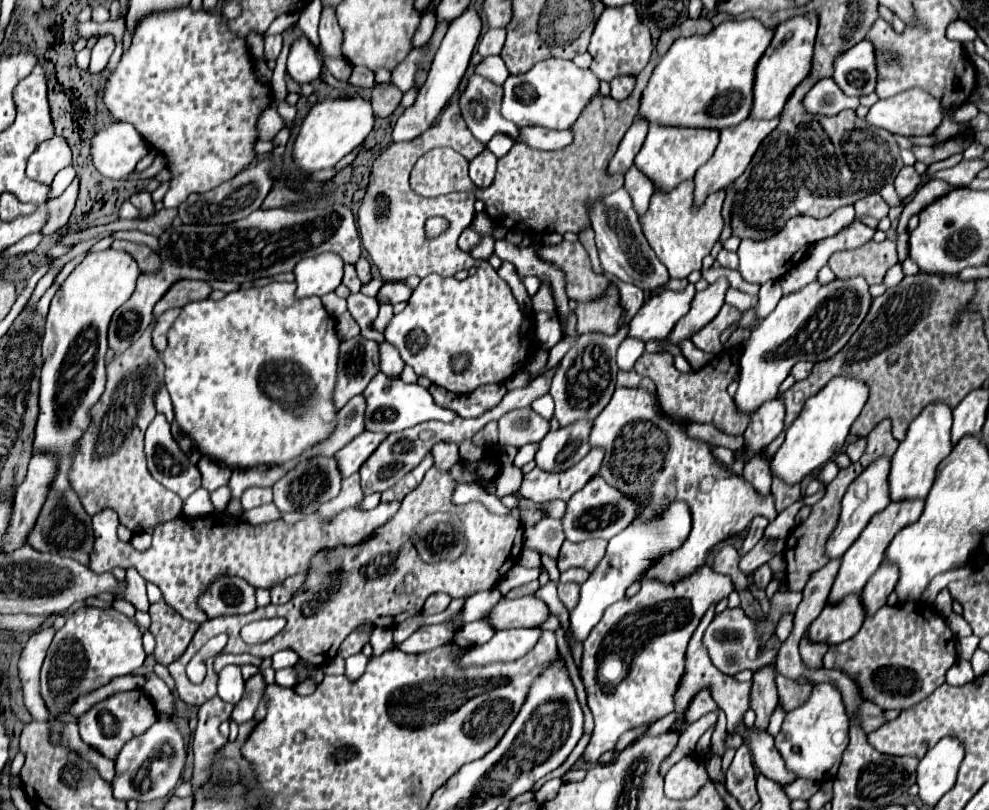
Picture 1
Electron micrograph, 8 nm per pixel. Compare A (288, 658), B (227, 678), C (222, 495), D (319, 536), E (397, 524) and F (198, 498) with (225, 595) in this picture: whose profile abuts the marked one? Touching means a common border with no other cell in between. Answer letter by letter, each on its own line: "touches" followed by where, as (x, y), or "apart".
A: apart
B: apart
C: apart
D: touches (212, 581)
E: touches (233, 613)
F: apart

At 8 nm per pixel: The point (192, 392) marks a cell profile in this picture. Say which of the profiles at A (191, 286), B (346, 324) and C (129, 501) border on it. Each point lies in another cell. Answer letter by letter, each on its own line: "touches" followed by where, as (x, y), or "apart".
A: touches (194, 301)
B: touches (336, 330)
C: touches (164, 368)

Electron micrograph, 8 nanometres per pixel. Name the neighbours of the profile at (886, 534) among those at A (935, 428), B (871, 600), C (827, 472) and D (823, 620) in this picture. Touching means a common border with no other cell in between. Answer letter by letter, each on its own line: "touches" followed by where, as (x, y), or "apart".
A: touches (907, 501)
B: touches (870, 577)
C: apart
D: touches (842, 599)

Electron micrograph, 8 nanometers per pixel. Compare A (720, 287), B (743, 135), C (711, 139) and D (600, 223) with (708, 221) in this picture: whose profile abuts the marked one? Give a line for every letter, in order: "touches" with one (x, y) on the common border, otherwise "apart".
A: apart
B: touches (705, 198)
C: touches (674, 187)
D: touches (652, 247)

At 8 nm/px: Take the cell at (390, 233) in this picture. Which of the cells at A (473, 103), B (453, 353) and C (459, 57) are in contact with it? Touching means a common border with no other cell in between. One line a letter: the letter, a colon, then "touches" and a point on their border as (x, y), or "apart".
A: touches (467, 125)
B: touches (438, 274)
C: touches (424, 131)

